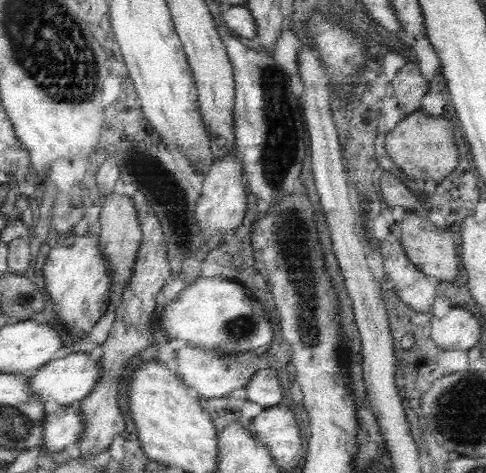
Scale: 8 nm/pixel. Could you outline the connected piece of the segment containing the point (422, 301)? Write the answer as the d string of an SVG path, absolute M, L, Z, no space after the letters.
M394 230L379 245L385 276L392 279L395 293L416 313L431 311L436 299L436 282L424 275L409 259Z

